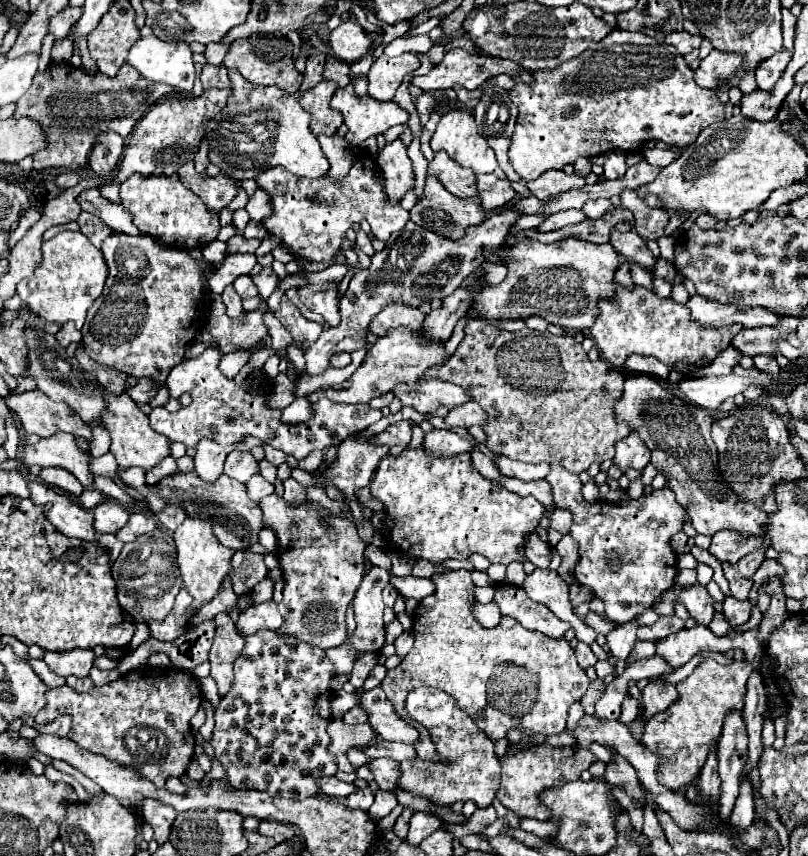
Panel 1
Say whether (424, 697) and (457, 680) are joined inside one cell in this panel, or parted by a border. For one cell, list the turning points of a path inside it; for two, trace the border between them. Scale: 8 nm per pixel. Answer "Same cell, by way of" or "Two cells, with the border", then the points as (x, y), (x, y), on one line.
Two cells, with the border (406, 717), (405, 699), (407, 693), (422, 686), (436, 687), (452, 695), (461, 711), (464, 711), (474, 720), (481, 730)

